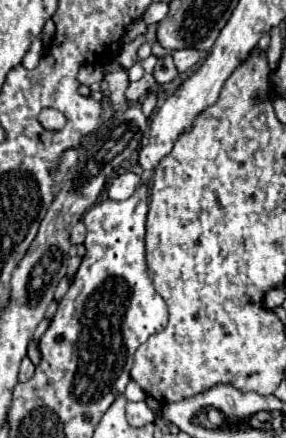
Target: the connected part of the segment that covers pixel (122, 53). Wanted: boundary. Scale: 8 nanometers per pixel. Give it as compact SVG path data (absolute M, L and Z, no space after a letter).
M137 37L137 39L129 41L129 43L125 43L125 45L119 49L117 63L119 63L123 69L129 69L129 67L133 67L133 65L139 61L139 57L137 57L137 51L139 51L139 47L141 47L143 43L145 43L145 37Z

